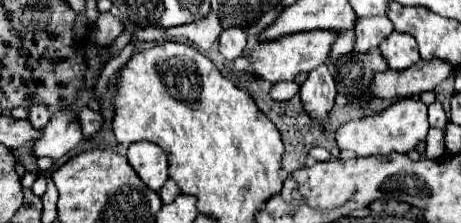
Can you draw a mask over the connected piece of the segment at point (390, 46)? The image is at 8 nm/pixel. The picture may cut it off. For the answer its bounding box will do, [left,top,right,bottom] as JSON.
[380,31,420,71]

